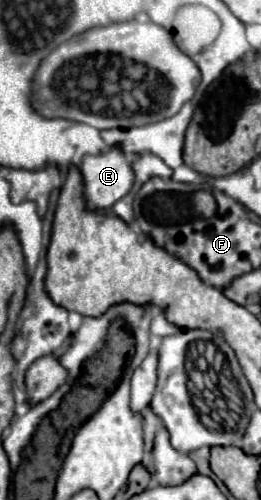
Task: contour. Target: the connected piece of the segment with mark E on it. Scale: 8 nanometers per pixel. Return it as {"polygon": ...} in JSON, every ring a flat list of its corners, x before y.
{"polygon":[[115,146,105,154,85,156,79,170,85,182,87,208,91,210,111,208,135,182,131,160,125,156,121,146]]}

